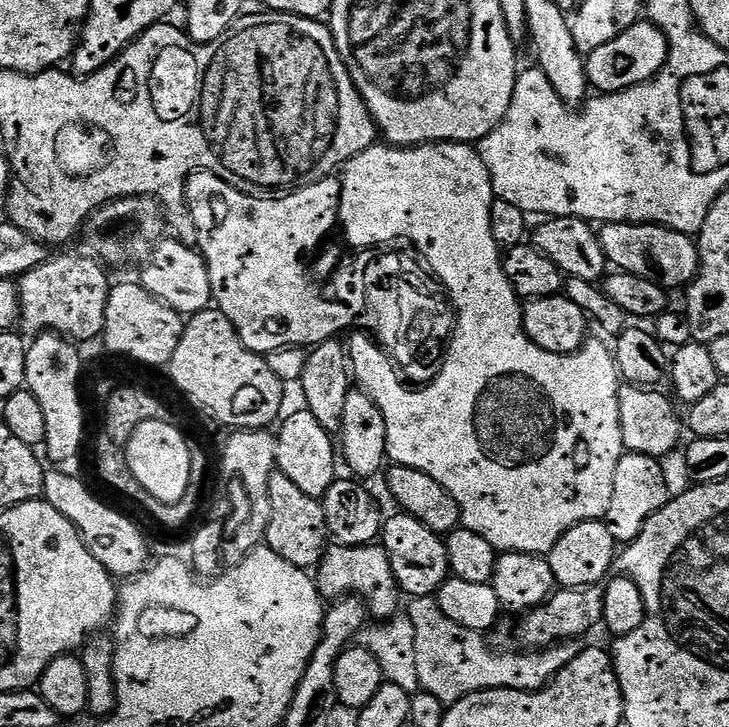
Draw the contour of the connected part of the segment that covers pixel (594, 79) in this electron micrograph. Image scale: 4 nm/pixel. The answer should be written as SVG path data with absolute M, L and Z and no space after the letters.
M637 22L587 56L588 82L600 94L624 92L654 79L667 60L668 40L664 32L651 22Z

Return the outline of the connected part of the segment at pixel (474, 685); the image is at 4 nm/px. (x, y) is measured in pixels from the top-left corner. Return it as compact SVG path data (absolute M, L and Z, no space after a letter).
M413 596L407 604L406 615L414 626L418 682L423 691L434 694L434 698L446 706L491 688L536 692L545 688L567 664L574 662L582 650L581 641L574 639L539 650L495 652L488 645L489 637L485 633L466 630L466 626L450 622L450 618L442 614L435 596Z

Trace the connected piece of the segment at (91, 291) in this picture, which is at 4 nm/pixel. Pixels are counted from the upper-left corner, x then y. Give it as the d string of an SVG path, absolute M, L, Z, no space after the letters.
M95 255L45 259L18 280L20 320L32 334L56 333L72 342L92 340L104 331L109 269Z

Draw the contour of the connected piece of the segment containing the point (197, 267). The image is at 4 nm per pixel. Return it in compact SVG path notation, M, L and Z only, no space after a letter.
M180 238L168 239L161 239L147 259L143 261L145 262L144 269L138 276L138 283L150 295L162 301L167 308L173 308L175 312L180 313L181 317L187 318L196 312L204 311L213 303L210 274L204 257L193 245L191 248L190 245L183 244Z

